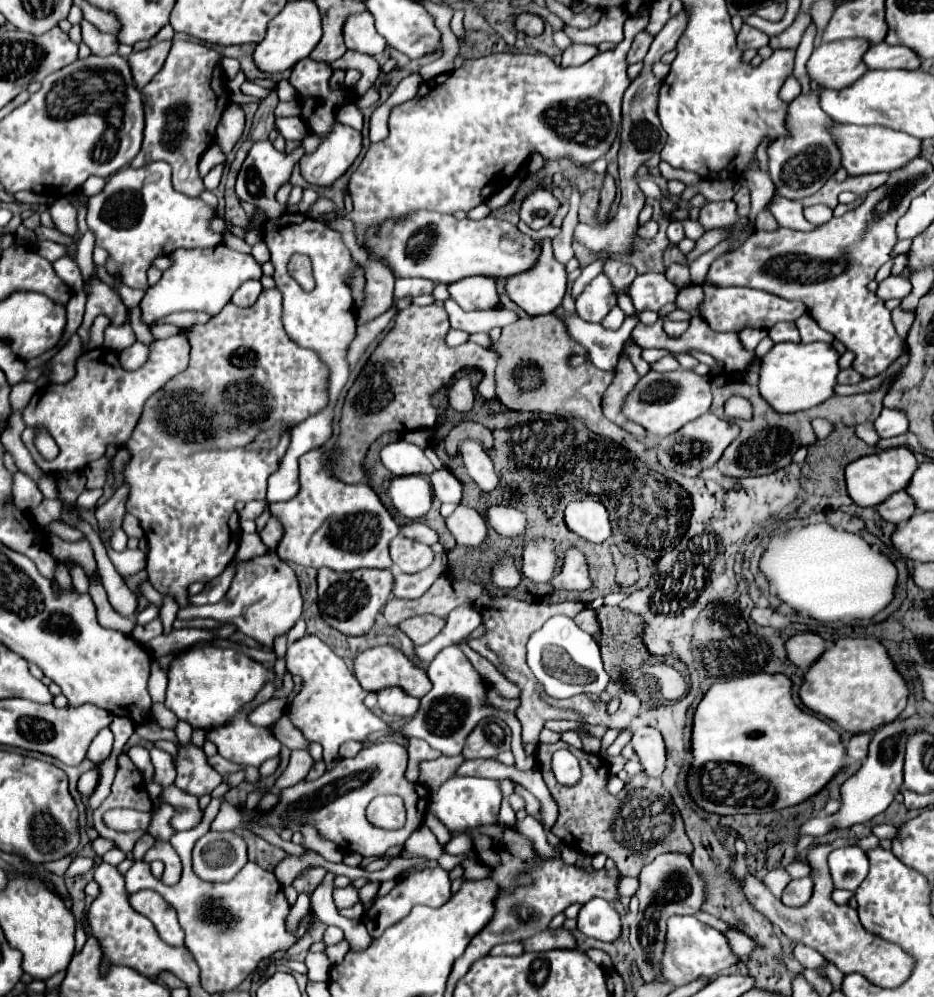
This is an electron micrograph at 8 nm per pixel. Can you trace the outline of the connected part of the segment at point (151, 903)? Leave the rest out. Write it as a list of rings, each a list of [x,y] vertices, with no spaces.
[[[137,891],[129,895],[129,903],[135,911],[145,915],[157,929],[159,937],[171,947],[183,947],[183,929],[177,923],[177,915],[155,891]]]

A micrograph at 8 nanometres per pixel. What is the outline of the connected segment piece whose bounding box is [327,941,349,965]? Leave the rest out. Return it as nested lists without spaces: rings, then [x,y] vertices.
[[[341,941],[339,945],[341,945],[341,947],[339,947],[337,951],[331,951],[331,947],[327,947],[327,957],[329,957],[331,965],[337,965],[337,963],[341,963],[341,961],[343,961],[343,957],[347,955],[347,951],[349,951],[349,945],[347,945],[347,941]]]

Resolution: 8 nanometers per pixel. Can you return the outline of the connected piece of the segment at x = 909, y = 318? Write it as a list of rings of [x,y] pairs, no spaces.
[[[895,307],[891,311],[891,319],[893,319],[893,325],[897,329],[897,335],[901,339],[907,339],[909,335],[909,329],[913,325],[913,319],[915,319],[915,311],[905,311],[903,307]]]

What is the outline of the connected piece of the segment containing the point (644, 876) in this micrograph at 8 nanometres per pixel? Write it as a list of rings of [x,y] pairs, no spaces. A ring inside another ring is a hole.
[[[663,853],[651,865],[645,865],[639,873],[639,899],[637,919],[631,923],[631,947],[635,949],[635,963],[643,981],[659,977],[659,955],[663,955],[665,943],[665,921],[671,915],[695,915],[707,901],[705,879],[695,871],[691,857],[683,853]]]

